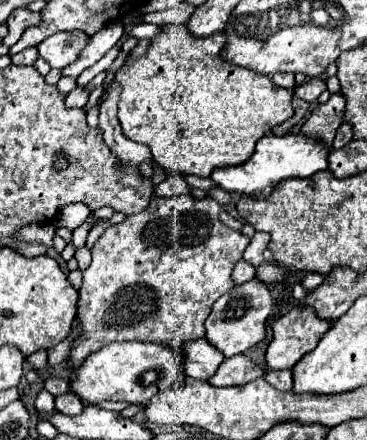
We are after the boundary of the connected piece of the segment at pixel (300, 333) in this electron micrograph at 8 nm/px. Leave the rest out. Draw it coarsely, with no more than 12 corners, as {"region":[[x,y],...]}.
{"region":[[314,309],[272,325],[270,369],[292,369],[328,329]]}

